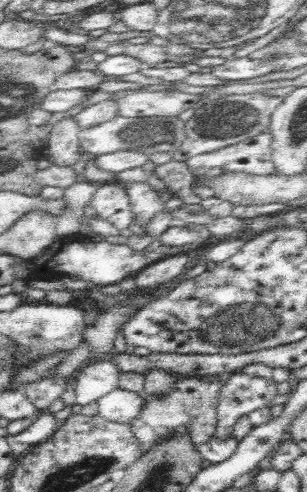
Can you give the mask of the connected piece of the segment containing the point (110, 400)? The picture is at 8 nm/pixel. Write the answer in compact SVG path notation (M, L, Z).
M116 388L103 395L98 402L99 415L107 421L132 425L132 421L140 415L146 401L141 393Z

